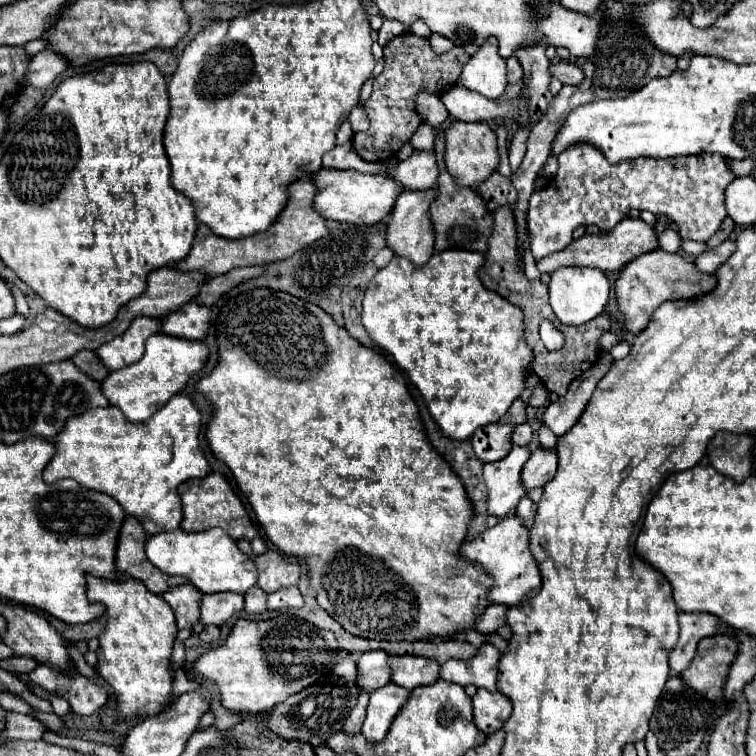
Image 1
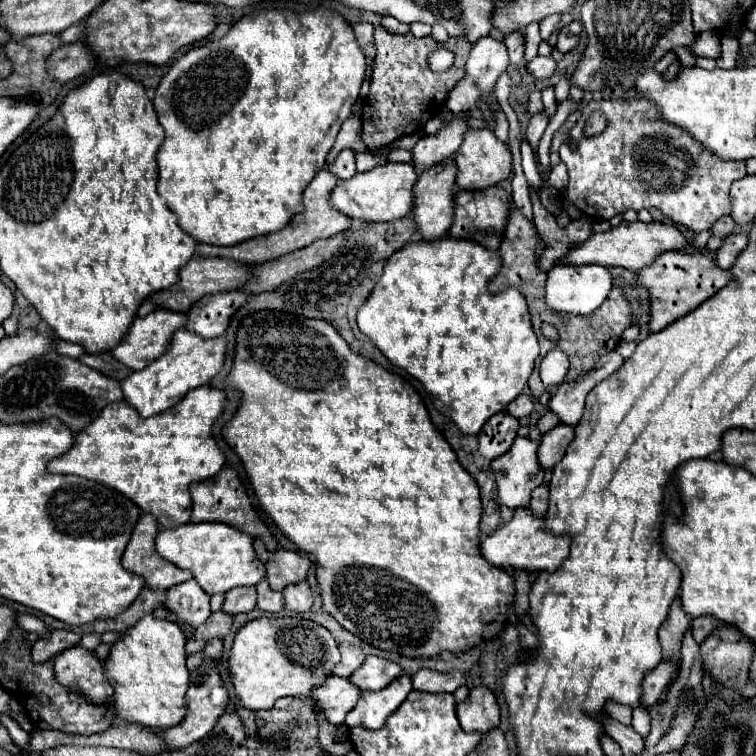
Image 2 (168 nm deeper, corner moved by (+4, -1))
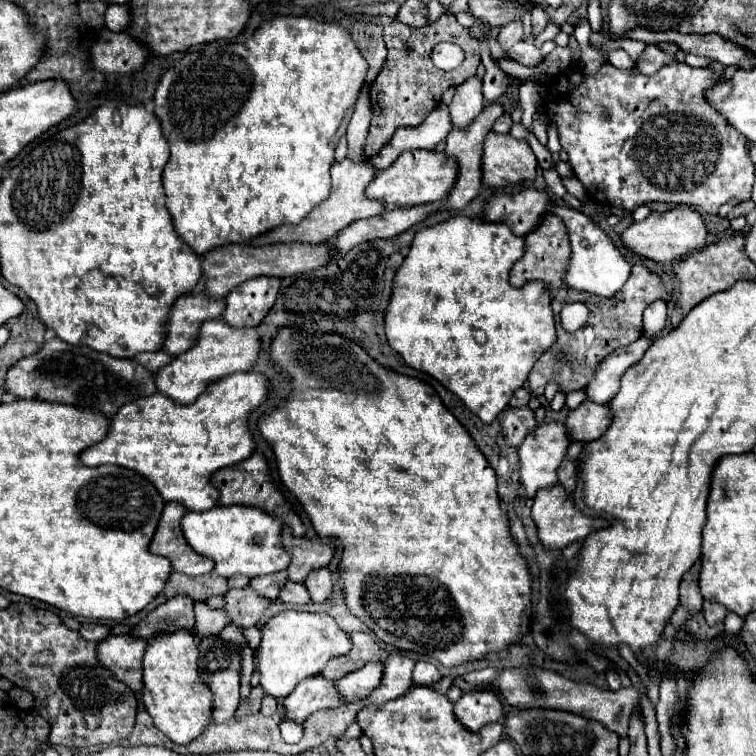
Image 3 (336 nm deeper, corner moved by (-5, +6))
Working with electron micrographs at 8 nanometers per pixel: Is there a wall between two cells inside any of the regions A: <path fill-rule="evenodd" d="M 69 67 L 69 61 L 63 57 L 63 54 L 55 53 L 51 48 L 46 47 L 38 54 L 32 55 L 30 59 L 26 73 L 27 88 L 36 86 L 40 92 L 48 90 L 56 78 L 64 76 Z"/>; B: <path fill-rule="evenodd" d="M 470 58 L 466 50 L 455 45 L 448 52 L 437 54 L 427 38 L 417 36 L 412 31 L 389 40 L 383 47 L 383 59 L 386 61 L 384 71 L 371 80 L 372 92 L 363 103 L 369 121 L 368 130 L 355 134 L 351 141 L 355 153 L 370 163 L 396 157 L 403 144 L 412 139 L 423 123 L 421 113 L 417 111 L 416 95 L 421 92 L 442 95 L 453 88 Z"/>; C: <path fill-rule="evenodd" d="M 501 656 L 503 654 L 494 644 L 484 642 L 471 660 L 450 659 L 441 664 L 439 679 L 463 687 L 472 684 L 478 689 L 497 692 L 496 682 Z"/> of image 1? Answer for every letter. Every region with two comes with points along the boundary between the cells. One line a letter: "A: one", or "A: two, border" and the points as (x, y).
A: one
B: one
C: one

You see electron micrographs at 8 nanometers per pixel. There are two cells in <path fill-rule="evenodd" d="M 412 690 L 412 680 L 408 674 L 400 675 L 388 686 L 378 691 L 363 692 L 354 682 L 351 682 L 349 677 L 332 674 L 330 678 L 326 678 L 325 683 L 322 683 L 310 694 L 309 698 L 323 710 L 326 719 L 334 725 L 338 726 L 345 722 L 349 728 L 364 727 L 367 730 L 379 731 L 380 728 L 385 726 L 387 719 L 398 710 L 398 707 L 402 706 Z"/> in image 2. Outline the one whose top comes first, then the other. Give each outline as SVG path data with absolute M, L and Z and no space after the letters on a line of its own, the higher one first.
M332 674L309 698L323 710L330 723L338 726L345 722L361 694L360 688L349 677Z
M402 674L378 691L363 691L345 723L349 728L364 727L367 730L379 731L398 707L402 706L412 690L411 676Z

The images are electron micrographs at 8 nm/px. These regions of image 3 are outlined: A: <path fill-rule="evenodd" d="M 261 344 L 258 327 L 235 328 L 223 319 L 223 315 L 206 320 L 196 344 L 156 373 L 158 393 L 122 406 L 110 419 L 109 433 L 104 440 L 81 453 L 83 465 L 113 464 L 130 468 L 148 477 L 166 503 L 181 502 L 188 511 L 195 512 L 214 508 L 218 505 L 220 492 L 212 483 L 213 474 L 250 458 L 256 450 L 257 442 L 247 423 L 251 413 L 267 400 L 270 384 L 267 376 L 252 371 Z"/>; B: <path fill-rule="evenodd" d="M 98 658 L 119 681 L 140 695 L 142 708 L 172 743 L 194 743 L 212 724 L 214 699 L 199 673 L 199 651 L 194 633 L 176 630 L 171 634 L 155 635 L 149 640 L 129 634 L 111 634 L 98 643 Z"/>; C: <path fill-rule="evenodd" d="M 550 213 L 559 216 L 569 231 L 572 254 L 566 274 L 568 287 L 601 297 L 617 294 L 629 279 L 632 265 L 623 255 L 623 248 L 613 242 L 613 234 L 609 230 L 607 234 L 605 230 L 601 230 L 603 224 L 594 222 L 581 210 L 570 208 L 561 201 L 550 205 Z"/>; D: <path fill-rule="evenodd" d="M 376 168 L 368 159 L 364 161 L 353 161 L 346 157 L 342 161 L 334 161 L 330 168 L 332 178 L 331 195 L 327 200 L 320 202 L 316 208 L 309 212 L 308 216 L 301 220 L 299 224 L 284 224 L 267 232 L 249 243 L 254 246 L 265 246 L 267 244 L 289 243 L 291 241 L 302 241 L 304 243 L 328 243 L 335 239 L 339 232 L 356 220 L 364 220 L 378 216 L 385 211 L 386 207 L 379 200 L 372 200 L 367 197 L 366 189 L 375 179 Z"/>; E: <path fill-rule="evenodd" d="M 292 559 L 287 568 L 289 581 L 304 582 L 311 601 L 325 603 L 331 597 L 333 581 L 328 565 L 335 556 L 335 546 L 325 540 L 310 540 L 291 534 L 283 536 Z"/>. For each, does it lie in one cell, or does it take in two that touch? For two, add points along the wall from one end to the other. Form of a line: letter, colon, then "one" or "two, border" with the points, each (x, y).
A: two, border (251, 371), (233, 372), (217, 379), (191, 403), (179, 403), (164, 393), (158, 393)
B: two, border (148, 640), (142, 657), (143, 686), (140, 694)
C: one
D: one
E: two, border (327, 567), (318, 567), (313, 570), (304, 581)

